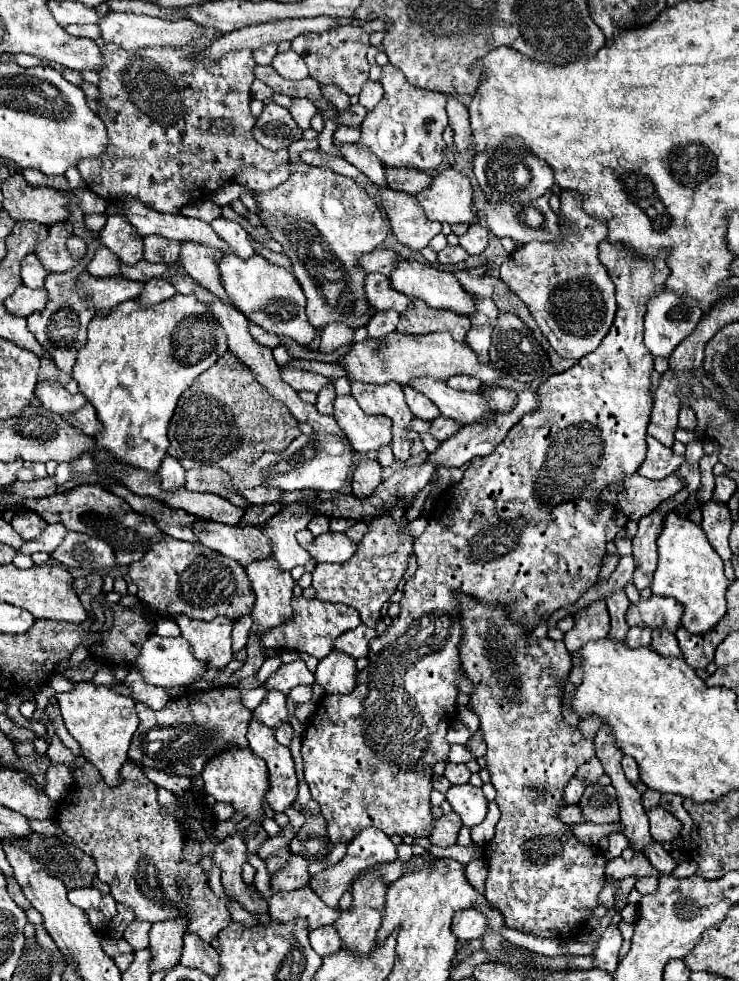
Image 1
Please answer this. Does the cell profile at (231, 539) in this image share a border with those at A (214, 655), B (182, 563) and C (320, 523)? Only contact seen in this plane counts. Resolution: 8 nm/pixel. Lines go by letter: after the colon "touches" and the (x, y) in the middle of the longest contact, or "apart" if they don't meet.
A: apart
B: touches (222, 554)
C: apart

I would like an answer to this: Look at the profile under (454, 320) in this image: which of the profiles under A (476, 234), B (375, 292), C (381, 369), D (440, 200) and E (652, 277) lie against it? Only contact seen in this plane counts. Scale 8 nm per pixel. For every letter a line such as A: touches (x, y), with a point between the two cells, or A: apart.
A: apart
B: touches (407, 307)
C: touches (431, 333)
D: apart
E: apart

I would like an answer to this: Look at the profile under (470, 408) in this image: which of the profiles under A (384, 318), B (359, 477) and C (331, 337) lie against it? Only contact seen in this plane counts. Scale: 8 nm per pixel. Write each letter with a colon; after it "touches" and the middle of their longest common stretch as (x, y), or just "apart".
A: apart
B: apart
C: apart

